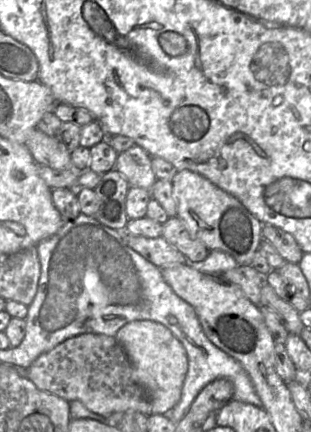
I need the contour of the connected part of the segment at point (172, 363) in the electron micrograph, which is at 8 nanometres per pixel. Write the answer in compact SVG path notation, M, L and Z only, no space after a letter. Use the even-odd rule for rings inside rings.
M135 320L122 326L115 339L127 353L134 381L145 391L153 414L167 415L179 402L188 371L186 350L163 324L151 320Z

